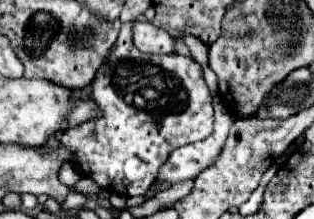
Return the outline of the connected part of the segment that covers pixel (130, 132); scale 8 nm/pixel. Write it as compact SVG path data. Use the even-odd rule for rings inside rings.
M123 23L123 29L113 45L113 49L107 55L107 61L99 67L95 81L93 81L93 95L97 105L103 111L101 119L87 121L83 127L77 127L75 131L65 131L61 135L61 143L77 153L73 159L73 165L79 167L79 171L99 183L103 189L111 189L115 193L121 193L125 197L143 195L153 181L159 175L161 165L167 161L173 149L183 147L187 143L195 143L211 135L213 131L213 105L209 89L201 77L201 67L191 59L183 55L143 55L133 45L133 23ZM143 89L155 89L159 91L159 99L147 101L143 99Z

